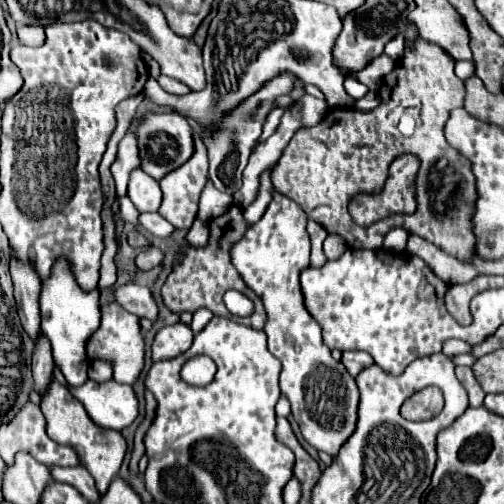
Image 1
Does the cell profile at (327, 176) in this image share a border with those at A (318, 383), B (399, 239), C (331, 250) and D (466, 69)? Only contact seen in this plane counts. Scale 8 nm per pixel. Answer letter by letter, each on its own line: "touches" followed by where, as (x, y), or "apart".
A: touches (293, 201)
B: touches (391, 230)
C: touches (340, 236)
D: touches (455, 73)

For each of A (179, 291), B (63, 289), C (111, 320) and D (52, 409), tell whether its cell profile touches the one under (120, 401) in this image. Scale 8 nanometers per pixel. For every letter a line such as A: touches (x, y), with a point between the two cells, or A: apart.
A: apart
B: touches (80, 385)
C: touches (121, 383)
D: touches (88, 415)

